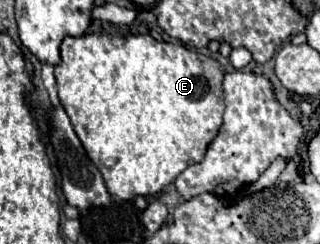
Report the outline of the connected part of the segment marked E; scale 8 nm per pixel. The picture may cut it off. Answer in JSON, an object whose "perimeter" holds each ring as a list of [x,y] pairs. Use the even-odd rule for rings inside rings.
{"perimeter":[[[89,33],[65,37],[55,79],[59,101],[89,159],[101,171],[107,191],[123,201],[133,201],[139,195],[153,197],[191,163],[199,163],[223,121],[223,71],[219,63],[185,45],[155,41],[151,35]]]}

